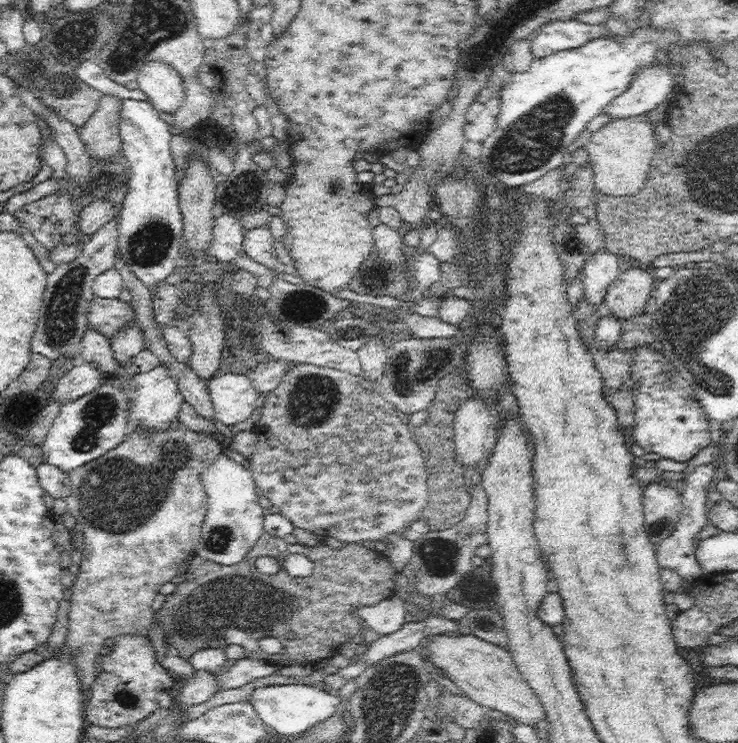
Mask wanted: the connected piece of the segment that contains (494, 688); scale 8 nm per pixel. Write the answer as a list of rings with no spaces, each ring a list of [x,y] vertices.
[[[444,633],[435,635],[425,649],[421,651],[425,657],[427,657],[435,671],[442,673],[452,680],[452,682],[458,686],[459,692],[488,709],[488,711],[502,716],[508,716],[508,718],[512,718],[515,723],[526,723],[529,725],[536,724],[542,719],[546,719],[541,700],[536,696],[533,688],[522,678],[507,648],[500,647],[492,642],[480,640],[480,638],[472,634],[460,636],[453,634],[449,636],[447,633]]]

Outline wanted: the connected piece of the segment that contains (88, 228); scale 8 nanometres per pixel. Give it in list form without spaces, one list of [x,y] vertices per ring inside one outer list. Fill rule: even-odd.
[[[108,198],[94,199],[77,213],[76,234],[87,238],[118,215],[120,206]]]

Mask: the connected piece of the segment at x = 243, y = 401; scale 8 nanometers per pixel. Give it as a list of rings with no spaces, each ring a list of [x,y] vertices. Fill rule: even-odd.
[[[216,374],[210,379],[208,391],[214,420],[224,429],[244,423],[255,410],[258,394],[248,374]]]

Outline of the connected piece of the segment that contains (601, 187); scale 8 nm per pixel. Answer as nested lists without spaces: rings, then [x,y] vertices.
[[[655,111],[648,112],[647,116],[613,119],[591,133],[583,148],[588,151],[596,191],[610,196],[628,196],[642,188],[658,146],[654,132],[660,116],[661,112]]]

